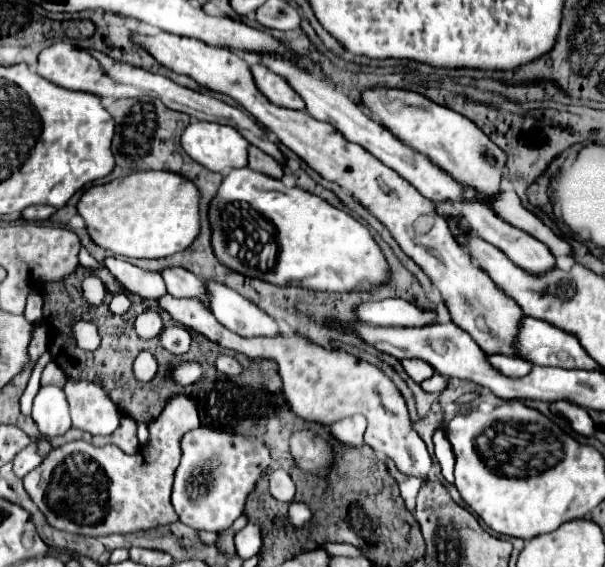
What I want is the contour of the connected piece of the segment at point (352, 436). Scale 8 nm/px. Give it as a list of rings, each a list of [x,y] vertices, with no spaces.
[[[347,417],[343,421],[337,421],[329,427],[329,431],[333,433],[333,437],[337,437],[343,443],[349,445],[363,445],[363,431],[365,431],[365,417]]]

